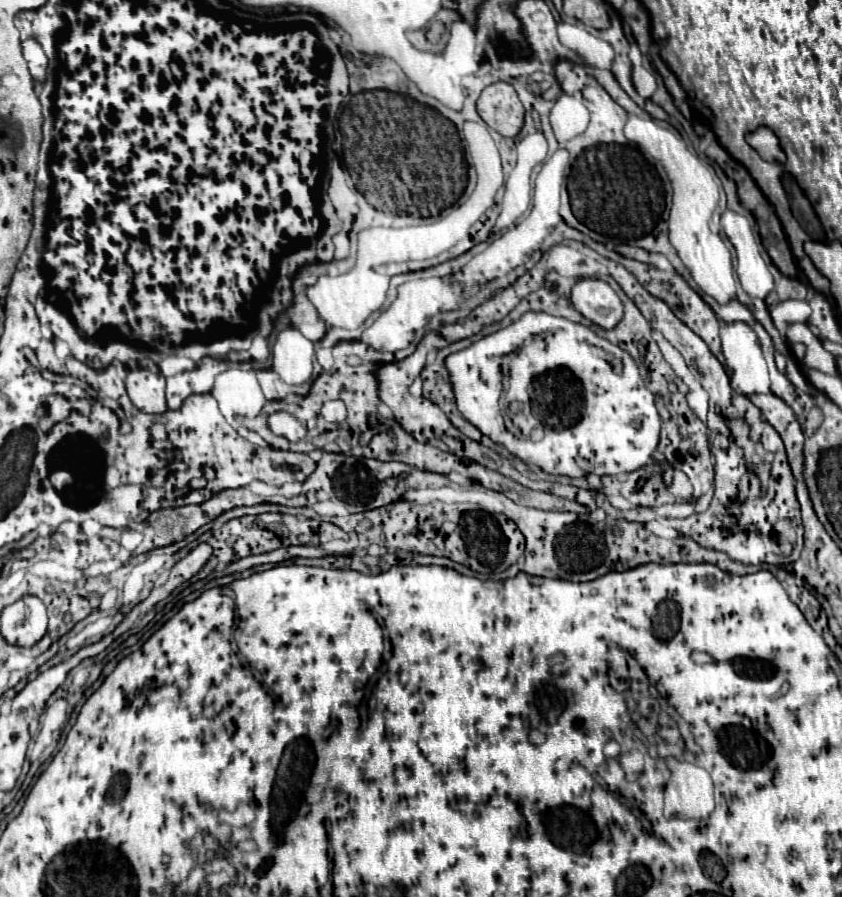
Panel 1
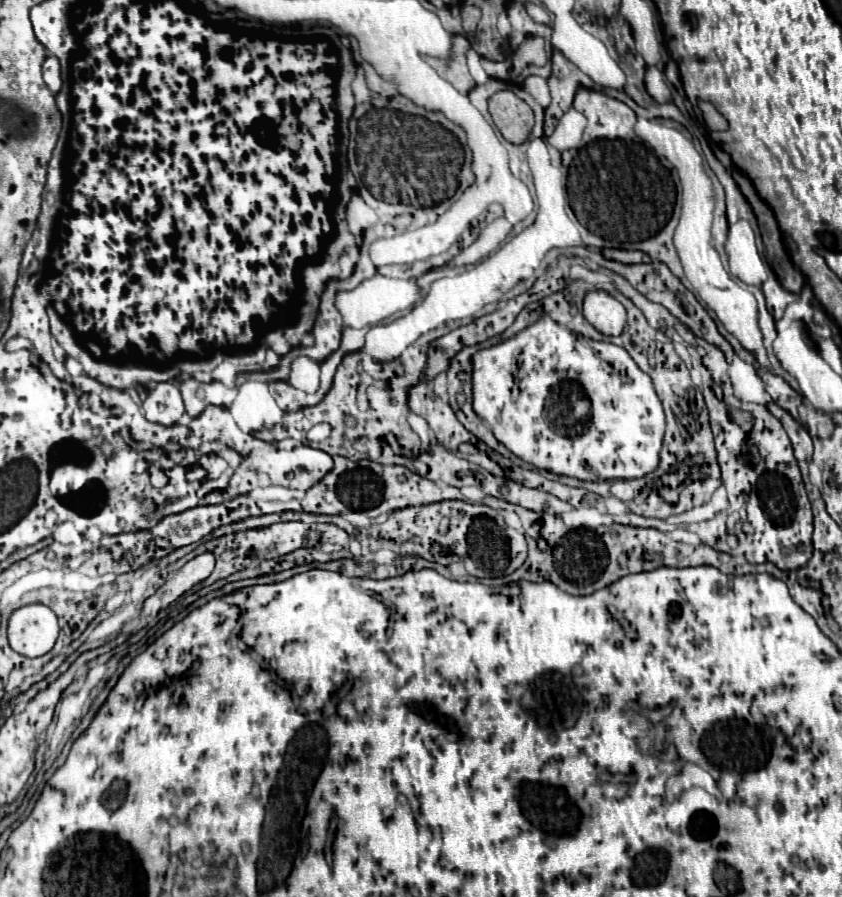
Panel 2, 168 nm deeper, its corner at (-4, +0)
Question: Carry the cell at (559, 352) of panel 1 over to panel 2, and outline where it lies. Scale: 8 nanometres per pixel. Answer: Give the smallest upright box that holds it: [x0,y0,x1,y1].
[473,316,665,482]

